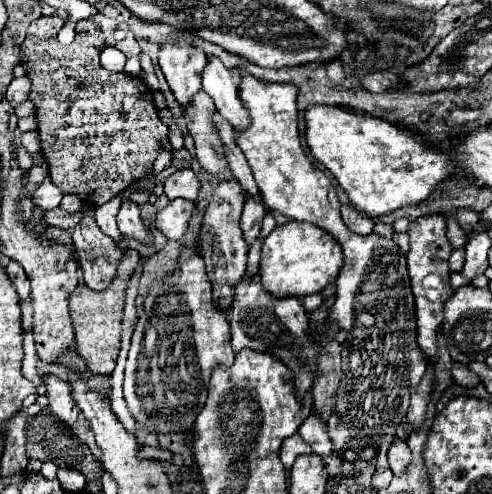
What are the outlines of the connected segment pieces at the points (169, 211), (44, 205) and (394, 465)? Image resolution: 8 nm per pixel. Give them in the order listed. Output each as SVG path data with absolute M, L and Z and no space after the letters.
M172 200L164 210L156 214L154 226L168 238L168 240L180 240L188 228L188 220L192 216L194 202L188 200Z
M48 178L38 186L38 190L34 192L34 196L32 196L32 202L38 206L38 208L42 208L44 212L46 210L52 210L52 208L58 208L58 204L60 204L60 200L62 200L62 196L64 196L64 192L62 190L58 190Z
M394 438L392 446L388 450L388 462L390 462L390 468L392 468L394 476L400 476L406 470L406 466L410 464L410 450L408 450L404 440Z

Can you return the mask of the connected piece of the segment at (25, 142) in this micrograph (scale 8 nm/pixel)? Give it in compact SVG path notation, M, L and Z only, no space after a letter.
M26 132L26 134L22 134L22 146L24 146L30 154L40 152L40 138L38 138L38 132Z

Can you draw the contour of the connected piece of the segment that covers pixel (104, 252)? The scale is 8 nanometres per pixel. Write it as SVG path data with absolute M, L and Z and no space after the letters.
M94 208L84 210L80 224L72 230L72 238L85 284L95 291L104 290L116 274L124 252L116 248L114 240L98 228L94 220Z

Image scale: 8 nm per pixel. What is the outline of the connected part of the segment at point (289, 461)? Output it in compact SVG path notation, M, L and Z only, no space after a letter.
M294 434L294 436L290 436L290 438L286 438L286 440L282 442L280 460L282 460L282 464L284 464L286 470L290 470L292 464L294 464L294 460L296 460L298 456L302 456L302 454L312 454L312 448L310 448L308 442L302 440L300 434Z

